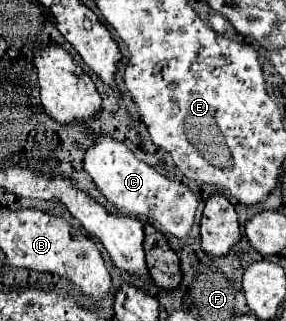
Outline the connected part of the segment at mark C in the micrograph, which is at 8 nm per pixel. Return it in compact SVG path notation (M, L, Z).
M102 134L96 144L92 144L82 158L84 170L94 180L98 190L112 202L122 214L142 218L142 222L150 222L164 234L172 234L176 238L184 238L194 222L198 200L188 186L178 180L170 180L158 174L144 160L136 158L134 152L124 144L114 140L108 134Z

